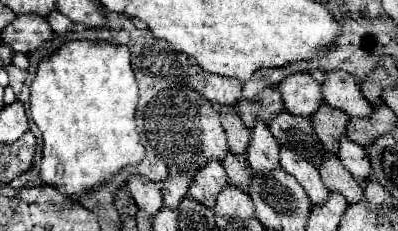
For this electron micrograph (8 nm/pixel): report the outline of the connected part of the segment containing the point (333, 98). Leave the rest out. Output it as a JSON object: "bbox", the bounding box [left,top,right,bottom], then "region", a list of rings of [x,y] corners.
{"bbox":[321,70,371,116],"region":[[[329,70],[329,72],[323,72],[323,76],[325,76],[325,82],[321,82],[321,92],[323,92],[323,100],[329,106],[339,108],[351,116],[371,114],[371,104],[363,98],[359,86],[355,84],[355,78],[349,72]]]}

